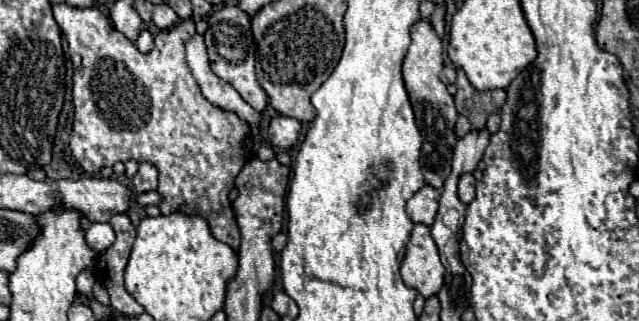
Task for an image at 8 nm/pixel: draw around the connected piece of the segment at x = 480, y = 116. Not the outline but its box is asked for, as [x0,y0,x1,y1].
[456,68,506,129]

